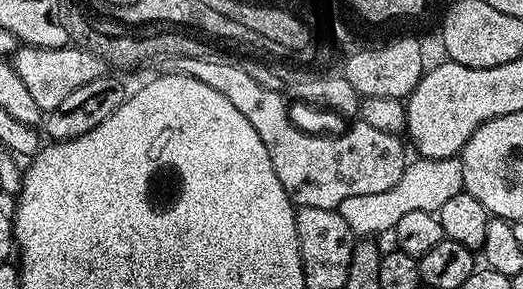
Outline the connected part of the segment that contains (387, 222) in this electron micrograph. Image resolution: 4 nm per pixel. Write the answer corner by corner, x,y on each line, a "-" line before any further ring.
416,158
416,161
405,163
402,178
398,183
390,186
390,190
382,190
382,194
357,194
354,198
346,198
342,202
339,211
342,214
346,226
350,226
352,235
357,238
380,238
383,232
391,233
398,226
398,221
404,215
410,214
410,210
426,210
427,212
439,213
440,207
454,194
464,191
464,179
462,178
462,162
458,158
451,160
426,160

